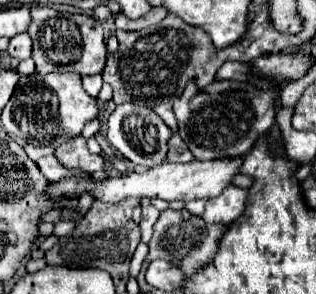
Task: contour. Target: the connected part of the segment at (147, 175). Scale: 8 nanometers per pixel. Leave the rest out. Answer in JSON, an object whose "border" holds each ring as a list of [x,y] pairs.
{"border":[[[242,156],[236,158],[228,158],[228,160],[190,160],[186,164],[172,164],[172,162],[164,162],[158,164],[156,168],[150,168],[144,174],[124,174],[124,176],[116,176],[116,178],[108,178],[106,182],[92,182],[90,176],[84,178],[62,178],[54,184],[48,186],[48,194],[52,200],[56,200],[56,206],[60,206],[62,196],[70,194],[70,196],[80,196],[82,192],[92,192],[96,200],[102,202],[120,202],[128,196],[138,196],[138,198],[162,198],[162,200],[198,200],[198,198],[214,198],[218,196],[226,186],[232,184],[234,176],[240,172],[240,164],[242,164]]]}

